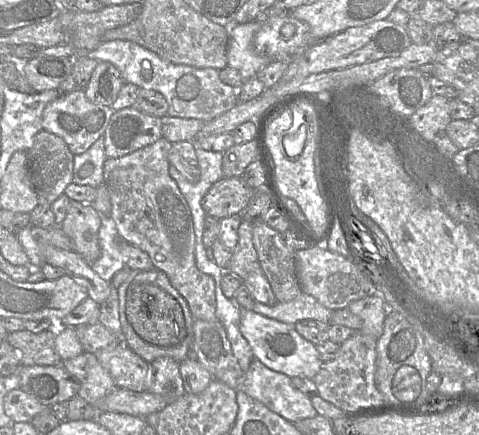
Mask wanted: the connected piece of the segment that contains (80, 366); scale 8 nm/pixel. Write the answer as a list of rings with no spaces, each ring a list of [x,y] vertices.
[[[84,351],[75,358],[62,361],[61,366],[79,383],[78,396],[92,405],[118,388],[110,373],[101,365],[94,353]]]

